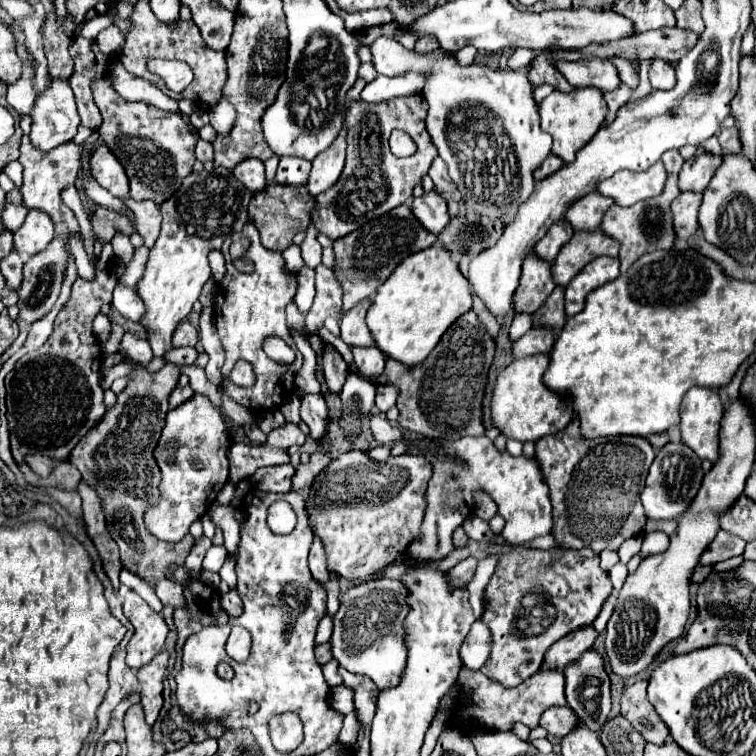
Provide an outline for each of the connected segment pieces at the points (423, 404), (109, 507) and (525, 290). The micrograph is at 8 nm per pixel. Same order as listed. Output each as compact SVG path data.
M468 310L466 314L462 314L462 318L458 318L458 322L454 322L454 326L450 326L450 330L446 330L446 334L442 336L442 342L438 342L438 346L434 348L434 354L430 354L430 358L426 358L426 362L418 364L418 366L402 366L400 362L394 360L386 360L386 370L382 376L378 376L376 382L380 384L396 384L400 388L400 396L398 396L398 424L404 430L422 434L424 438L430 438L434 442L438 440L456 440L460 436L482 436L484 434L484 426L482 426L482 394L484 394L484 386L486 386L486 376L488 376L488 368L492 364L494 358L494 340L488 334L488 330L480 324L478 316L474 314L474 310Z
M166 364L154 374L132 370L128 374L128 386L118 394L116 406L108 410L70 452L70 462L80 470L82 480L92 486L102 500L106 526L120 548L124 568L152 586L158 578L168 578L170 566L182 566L194 544L192 536L186 536L180 542L164 542L144 528L144 510L158 500L160 482L160 470L152 452L164 428L166 412L170 410L168 396L176 388L180 374L182 368L178 364Z
M528 254L522 264L518 290L514 292L514 314L536 312L554 288L556 284L550 276L550 264L538 260L534 254Z

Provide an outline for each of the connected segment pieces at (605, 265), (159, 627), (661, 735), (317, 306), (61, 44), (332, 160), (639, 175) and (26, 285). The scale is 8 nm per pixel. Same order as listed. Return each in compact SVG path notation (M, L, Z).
M598 256L592 260L572 282L566 286L566 316L574 316L584 308L584 298L588 292L604 286L606 282L612 282L618 278L620 262L618 258L610 256Z
M136 592L128 594L128 600L124 602L124 616L134 626L134 636L126 646L126 664L130 668L146 666L162 650L168 626L164 618L154 612Z
M638 680L632 684L632 690L628 690L622 702L622 714L630 720L630 724L634 724L636 730L642 732L646 742L662 746L668 740L668 726L656 714L654 706L648 702L646 686L648 680Z
M324 264L316 266L316 298L312 308L308 310L308 328L316 332L322 328L322 322L326 316L340 318L340 306L342 306L342 288L338 286L338 280L330 268Z
M54 2L46 12L46 20L42 24L42 38L44 38L44 54L48 60L48 74L50 78L70 78L74 74L74 60L70 58L70 42L74 38L74 20L66 12L66 20L60 26L56 20Z
M342 126L334 144L312 160L310 178L306 182L306 188L312 196L316 196L316 194L324 192L326 188L334 186L334 182L342 174L344 158L346 158L346 126Z
M656 162L654 166L642 172L620 170L614 176L602 180L596 192L606 198L612 198L618 206L632 206L640 200L658 196L664 188L664 182L666 182L666 170L662 162Z
M64 232L64 234L58 234L46 250L28 258L28 262L22 268L24 278L18 288L18 308L20 308L18 320L32 324L32 322L44 318L52 310L52 306L60 294L60 282L62 282L62 274L64 274L64 266L66 266L66 256L68 256L68 234Z

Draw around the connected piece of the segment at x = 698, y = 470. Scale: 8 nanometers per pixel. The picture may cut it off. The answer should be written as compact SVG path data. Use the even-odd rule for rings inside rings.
M668 442L654 458L646 478L646 488L642 492L642 504L646 508L646 516L656 520L672 520L682 516L692 504L694 496L698 494L702 478L704 478L702 460L694 454L694 450L690 450L682 442L678 444Z

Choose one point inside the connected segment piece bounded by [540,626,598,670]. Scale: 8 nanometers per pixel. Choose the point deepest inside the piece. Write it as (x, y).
(567, 651)

